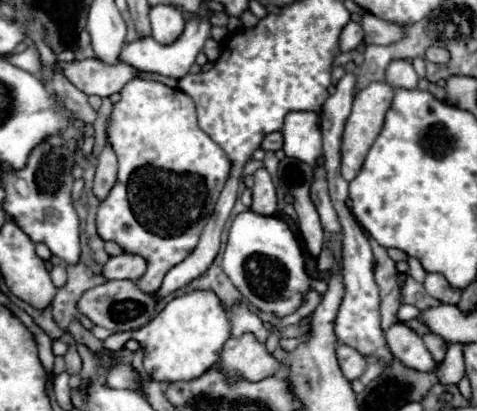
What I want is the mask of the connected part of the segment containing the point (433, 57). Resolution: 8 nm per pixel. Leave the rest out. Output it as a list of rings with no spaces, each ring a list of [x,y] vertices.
[[[428,47],[426,53],[424,53],[424,57],[428,61],[432,61],[432,63],[446,63],[448,61],[448,51],[444,51],[440,47]]]

